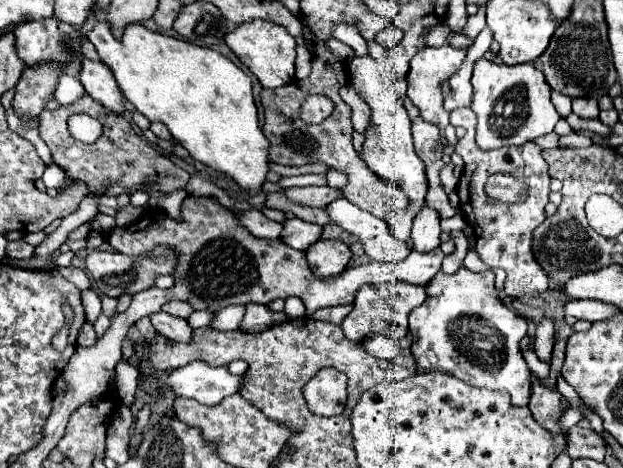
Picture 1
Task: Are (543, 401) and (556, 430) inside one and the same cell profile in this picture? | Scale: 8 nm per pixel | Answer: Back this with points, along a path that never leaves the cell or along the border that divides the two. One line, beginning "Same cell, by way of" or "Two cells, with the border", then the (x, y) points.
Same cell, by way of (554, 414)

